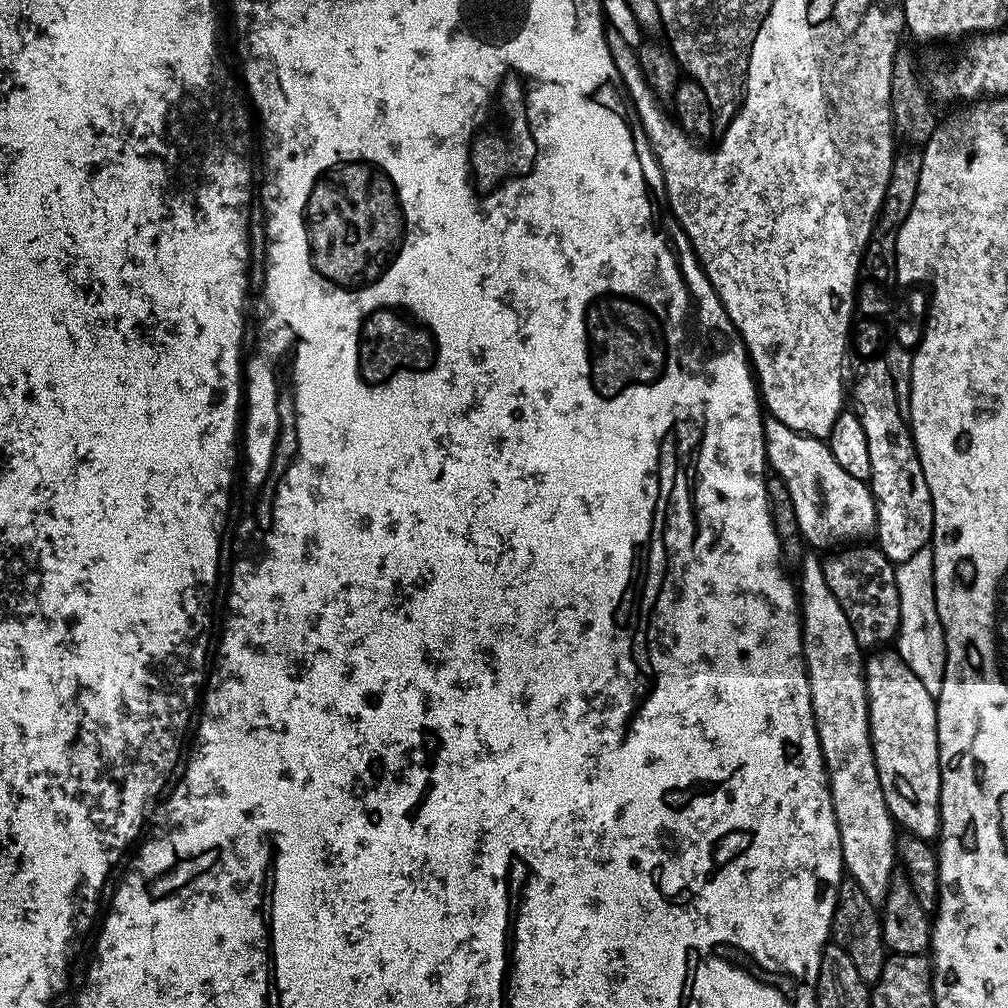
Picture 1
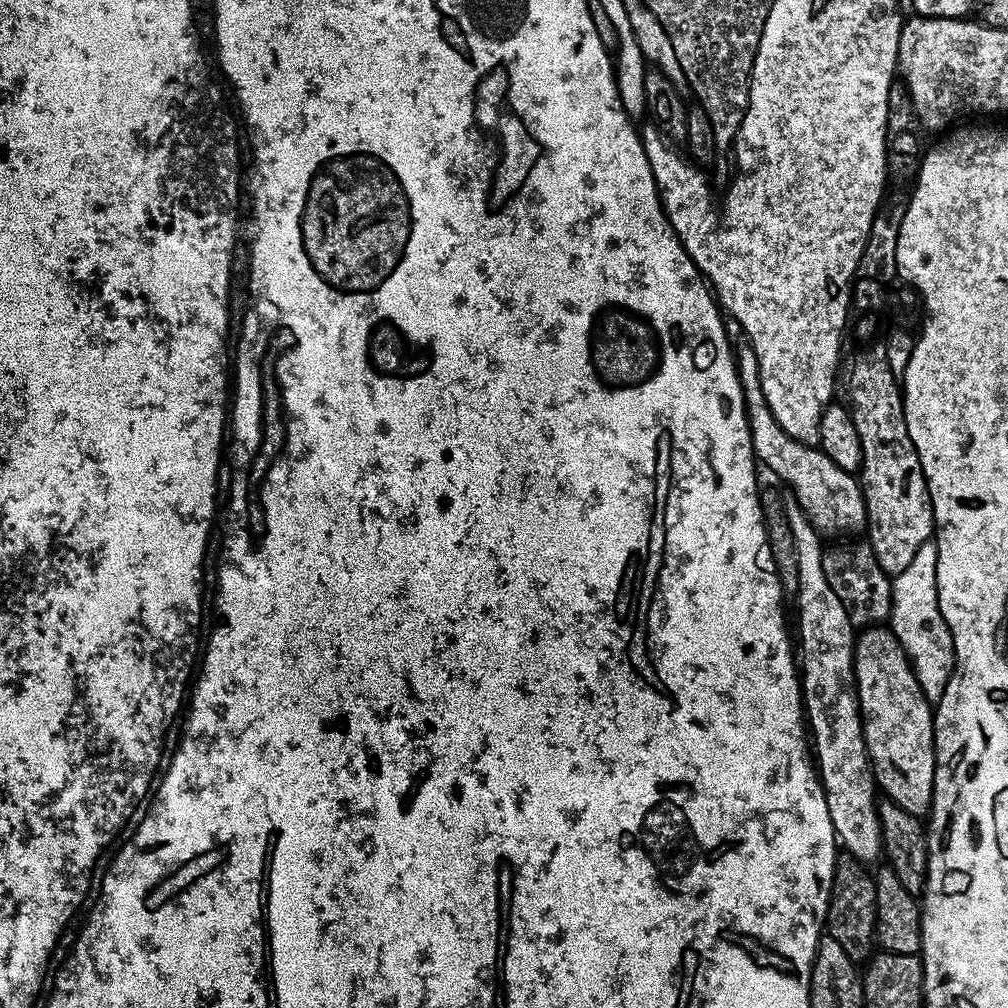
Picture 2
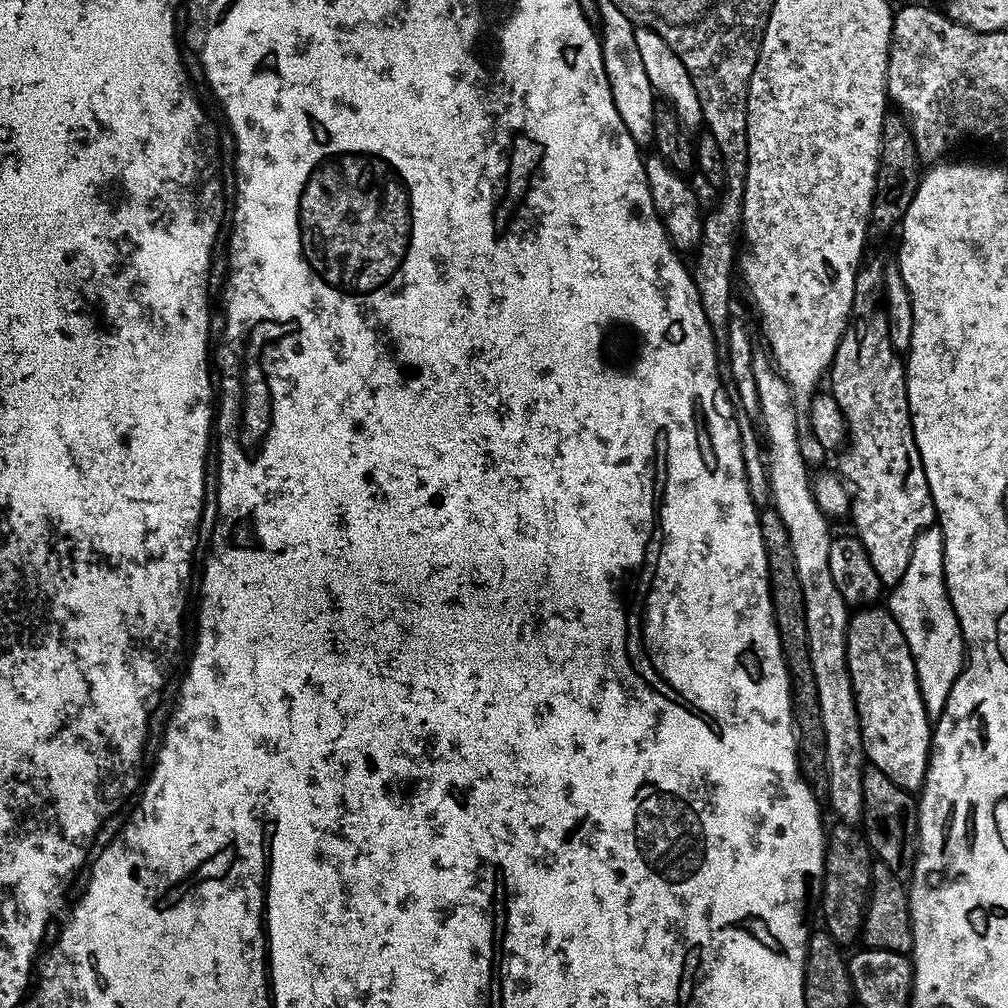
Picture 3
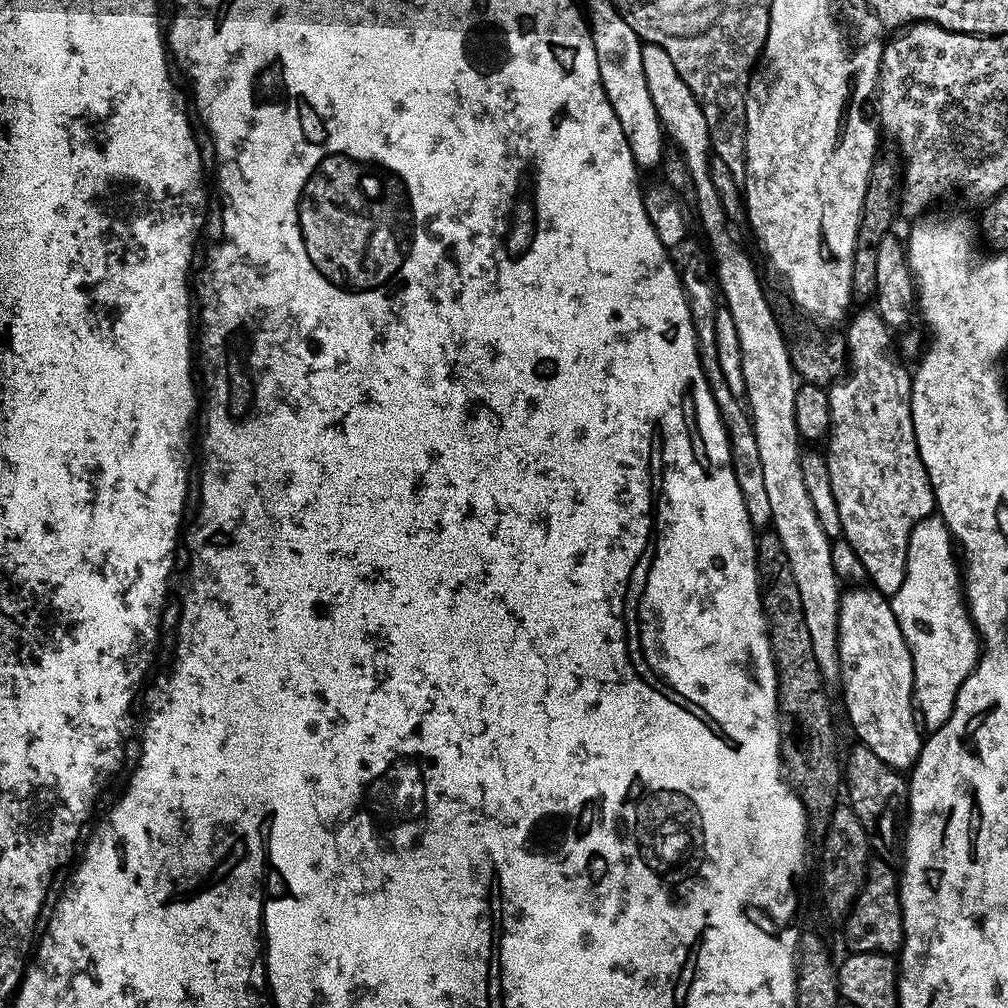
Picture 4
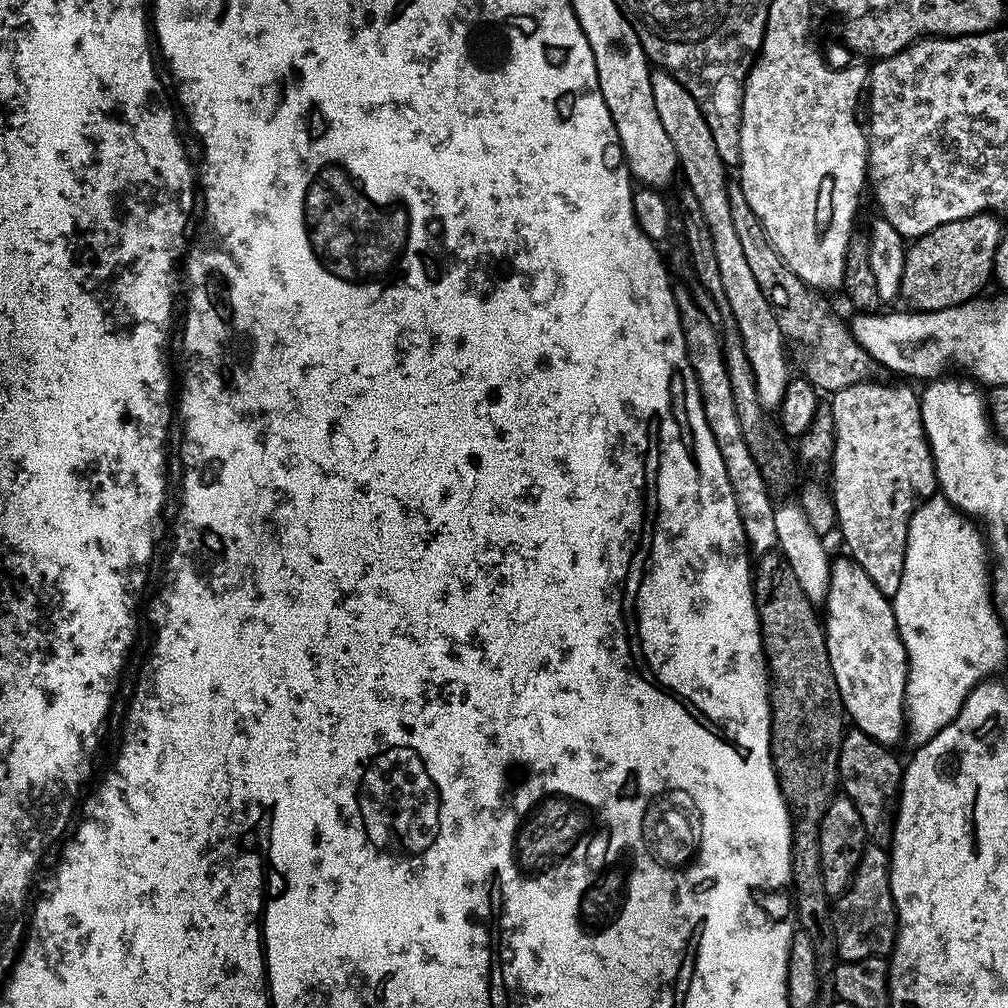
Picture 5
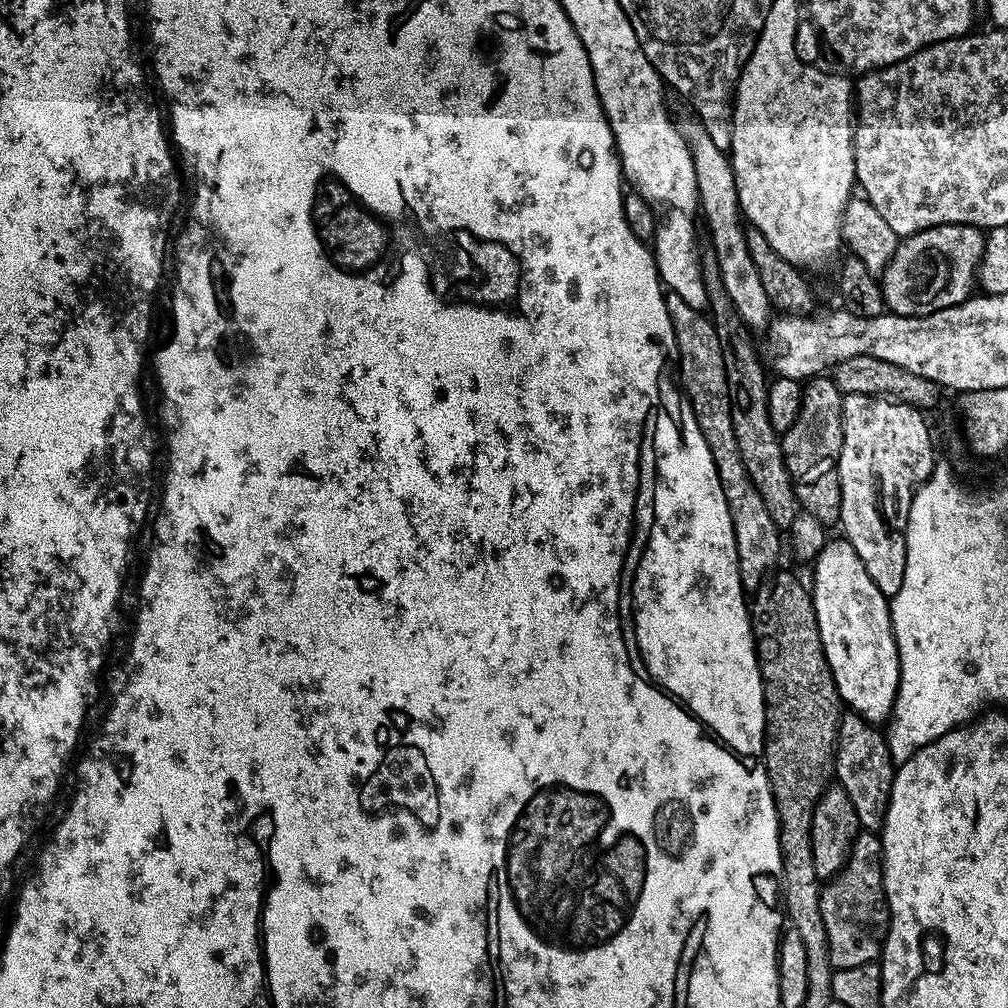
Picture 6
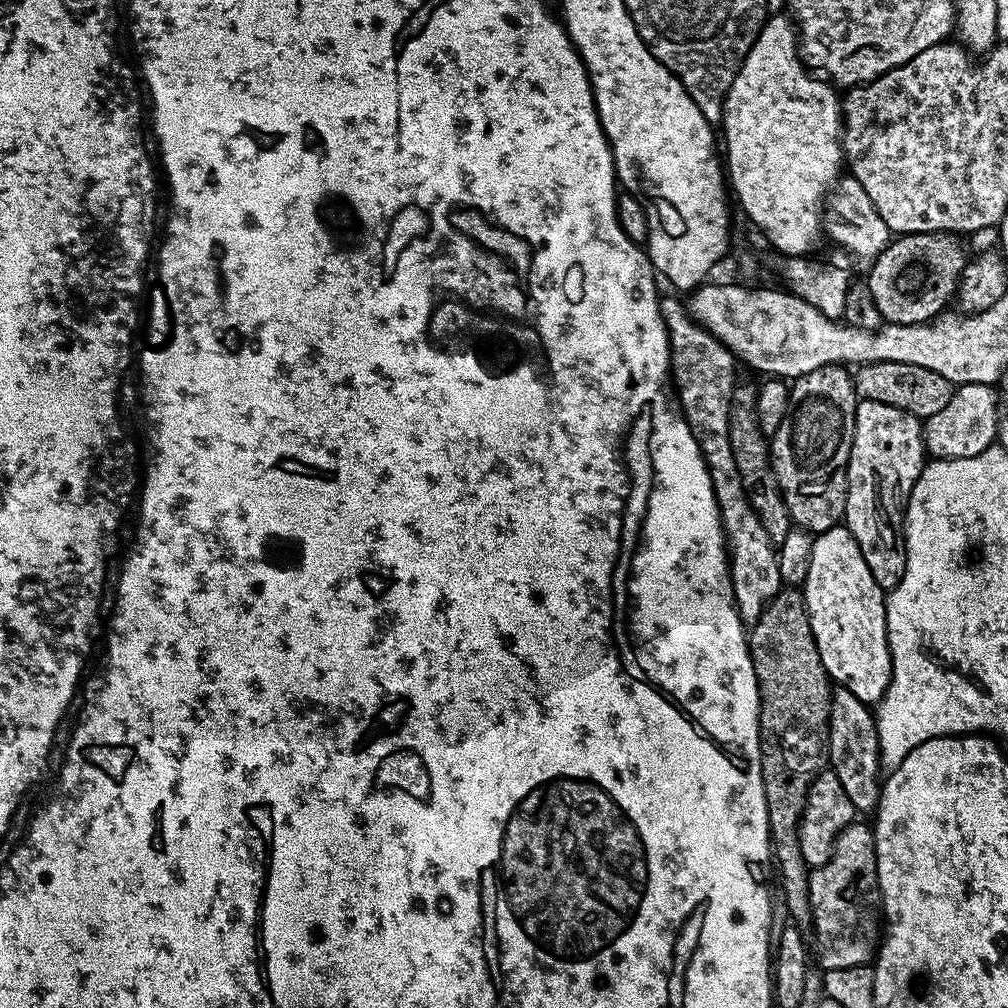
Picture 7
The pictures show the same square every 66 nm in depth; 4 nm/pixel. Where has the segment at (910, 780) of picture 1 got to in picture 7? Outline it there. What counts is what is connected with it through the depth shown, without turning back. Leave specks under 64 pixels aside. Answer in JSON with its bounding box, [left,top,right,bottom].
[802,526,892,706]

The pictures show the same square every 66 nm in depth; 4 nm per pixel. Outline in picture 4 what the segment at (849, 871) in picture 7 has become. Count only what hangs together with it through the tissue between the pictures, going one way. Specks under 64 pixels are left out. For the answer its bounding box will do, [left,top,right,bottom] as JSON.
[842,858,904,953]

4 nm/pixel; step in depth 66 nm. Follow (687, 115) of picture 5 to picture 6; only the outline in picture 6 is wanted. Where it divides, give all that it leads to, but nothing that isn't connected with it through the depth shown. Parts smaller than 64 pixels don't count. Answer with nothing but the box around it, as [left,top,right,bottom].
[679,114,770,326]

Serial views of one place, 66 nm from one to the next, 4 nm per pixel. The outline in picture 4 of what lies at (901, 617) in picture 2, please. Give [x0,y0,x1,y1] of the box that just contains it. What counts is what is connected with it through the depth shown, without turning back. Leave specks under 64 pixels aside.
[890,514,982,730]

